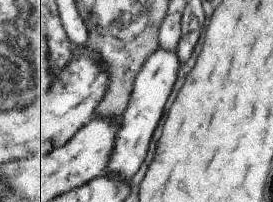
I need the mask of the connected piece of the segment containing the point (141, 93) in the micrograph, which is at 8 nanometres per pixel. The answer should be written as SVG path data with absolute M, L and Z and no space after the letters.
M159 47L156 53L146 61L144 68L138 75L136 85L125 113L121 119L121 129L117 134L117 145L109 162L108 173L116 173L121 179L132 180L138 172L138 168L144 164L150 142L154 138L156 128L160 126L160 120L166 112L166 102L170 100L170 94L174 90L174 84L178 80L181 59L177 51Z

